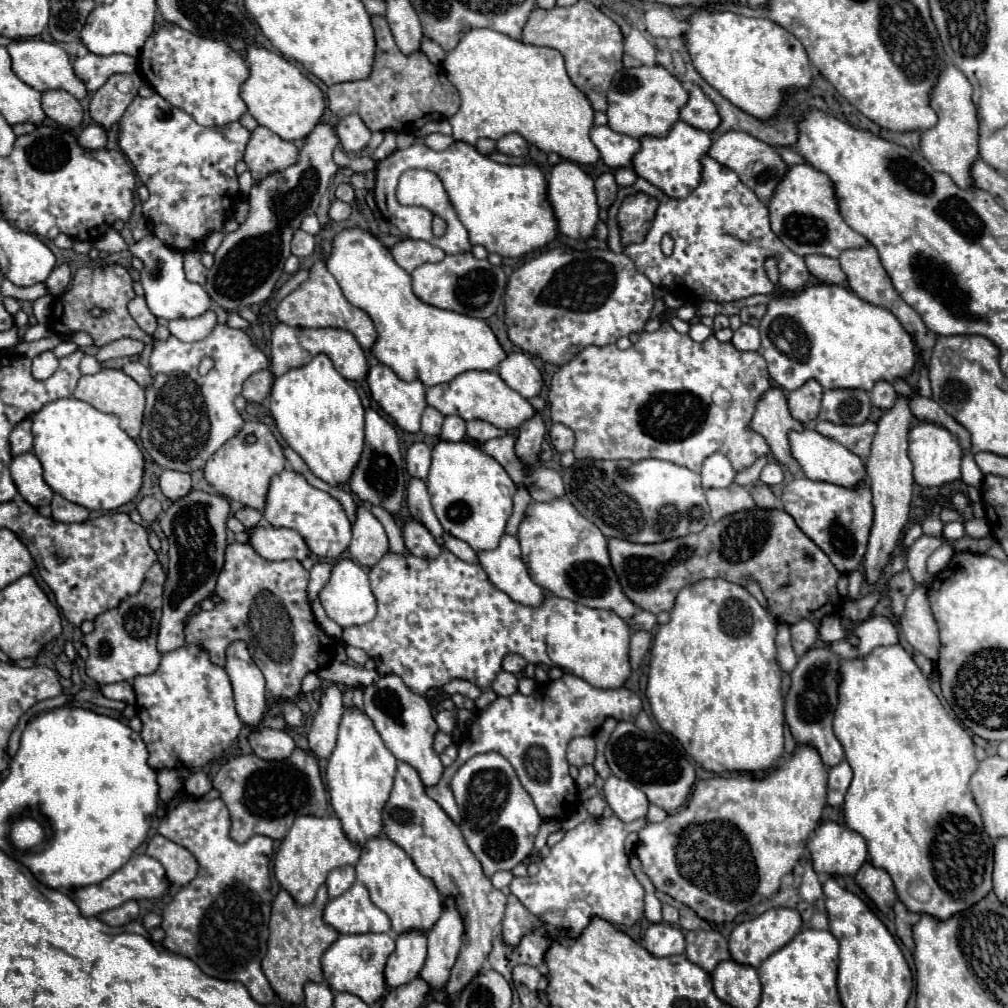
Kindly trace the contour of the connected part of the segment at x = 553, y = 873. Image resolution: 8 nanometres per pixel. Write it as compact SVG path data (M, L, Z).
M589 816L577 828L565 832L551 852L541 858L539 872L535 876L513 878L509 884L521 904L535 914L541 922L577 938L591 922L591 916L599 916L609 924L633 926L643 916L643 886L627 866L623 842L627 834L641 830L647 820L625 824L617 816Z

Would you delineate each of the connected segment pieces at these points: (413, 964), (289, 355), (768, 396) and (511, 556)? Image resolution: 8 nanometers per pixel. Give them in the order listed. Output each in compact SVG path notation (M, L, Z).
M409 930L397 936L397 948L387 960L385 978L391 988L409 984L419 976L427 956L427 936L421 930Z
M277 324L271 338L271 374L277 378L289 368L303 366L317 354L327 354L335 370L351 380L359 382L367 376L367 358L355 336L343 328L291 328L287 324Z
M773 386L757 400L751 428L767 440L767 444L779 464L785 464L791 472L799 472L799 464L791 456L787 432L801 430L803 424L791 418L787 398L781 388Z
M503 534L495 550L477 552L477 558L495 588L507 592L511 600L527 606L539 606L543 602L543 590L531 580L521 560L517 536Z

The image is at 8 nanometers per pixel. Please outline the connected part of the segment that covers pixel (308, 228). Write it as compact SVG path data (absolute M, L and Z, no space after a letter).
M311 214L311 216L305 216L303 218L303 222L301 222L301 228L305 230L305 232L309 232L309 234L319 234L319 230L321 230L321 224L319 224L319 220L317 220L317 214Z

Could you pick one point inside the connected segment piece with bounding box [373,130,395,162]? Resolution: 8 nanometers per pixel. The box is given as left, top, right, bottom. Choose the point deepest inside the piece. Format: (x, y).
(387, 146)

